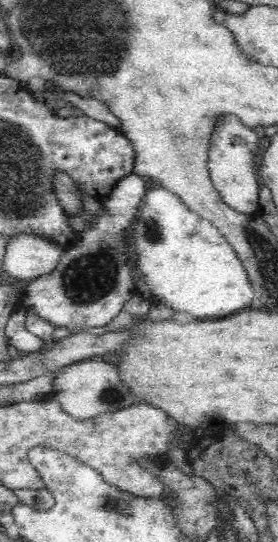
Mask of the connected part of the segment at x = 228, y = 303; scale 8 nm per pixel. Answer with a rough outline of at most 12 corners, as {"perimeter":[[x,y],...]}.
{"perimeter":[[148,186],[131,233],[139,292],[192,318],[251,306],[224,235]]}

